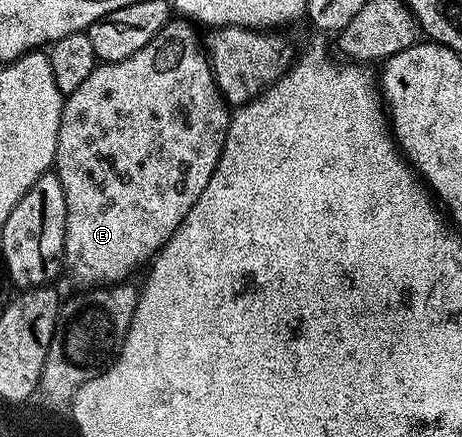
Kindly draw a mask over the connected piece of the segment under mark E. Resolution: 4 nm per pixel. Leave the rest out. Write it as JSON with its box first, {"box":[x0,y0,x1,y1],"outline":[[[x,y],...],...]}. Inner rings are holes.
{"box":[53,18,231,286],"outline":[[[171,18],[166,21],[158,33],[136,54],[123,60],[112,60],[99,63],[74,92],[65,97],[62,106],[62,117],[58,126],[58,145],[54,155],[53,167],[56,169],[66,203],[66,237],[62,247],[64,268],[70,271],[70,276],[78,284],[94,284],[93,286],[108,286],[126,282],[130,275],[147,262],[153,261],[158,255],[158,249],[170,241],[170,236],[184,222],[188,210],[204,194],[204,186],[208,186],[208,178],[212,178],[212,170],[216,170],[222,147],[226,141],[226,132],[230,128],[231,109],[228,107],[226,97],[218,88],[215,79],[214,66],[211,57],[202,49],[202,40],[198,32],[186,20]]]}

